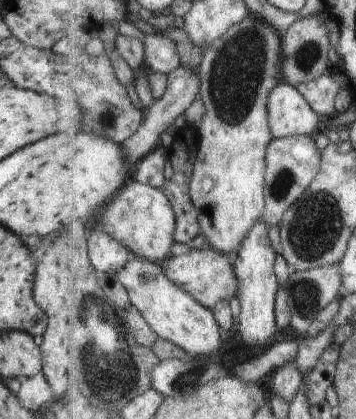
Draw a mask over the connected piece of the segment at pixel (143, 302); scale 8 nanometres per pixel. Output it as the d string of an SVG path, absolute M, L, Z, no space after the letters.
M138 256L131 260L118 276L127 288L131 302L141 309L161 337L181 344L195 356L217 354L223 346L223 326L216 312L197 300L197 297L181 284L177 284L169 276L167 269L166 264L157 264L151 262L151 259Z

